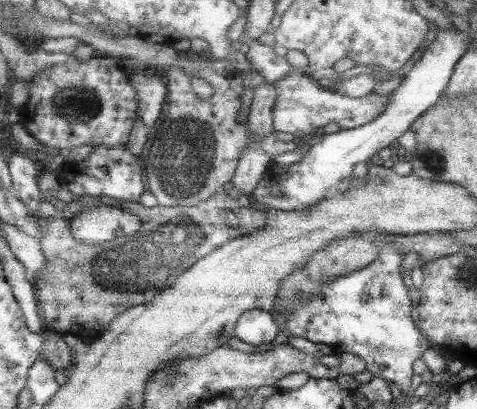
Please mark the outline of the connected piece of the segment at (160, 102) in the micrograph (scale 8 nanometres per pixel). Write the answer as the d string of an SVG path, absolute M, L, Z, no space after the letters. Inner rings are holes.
M133 74L132 79L140 101L139 115L147 125L153 126L163 115L168 98L168 82L158 76L147 77L141 74Z

